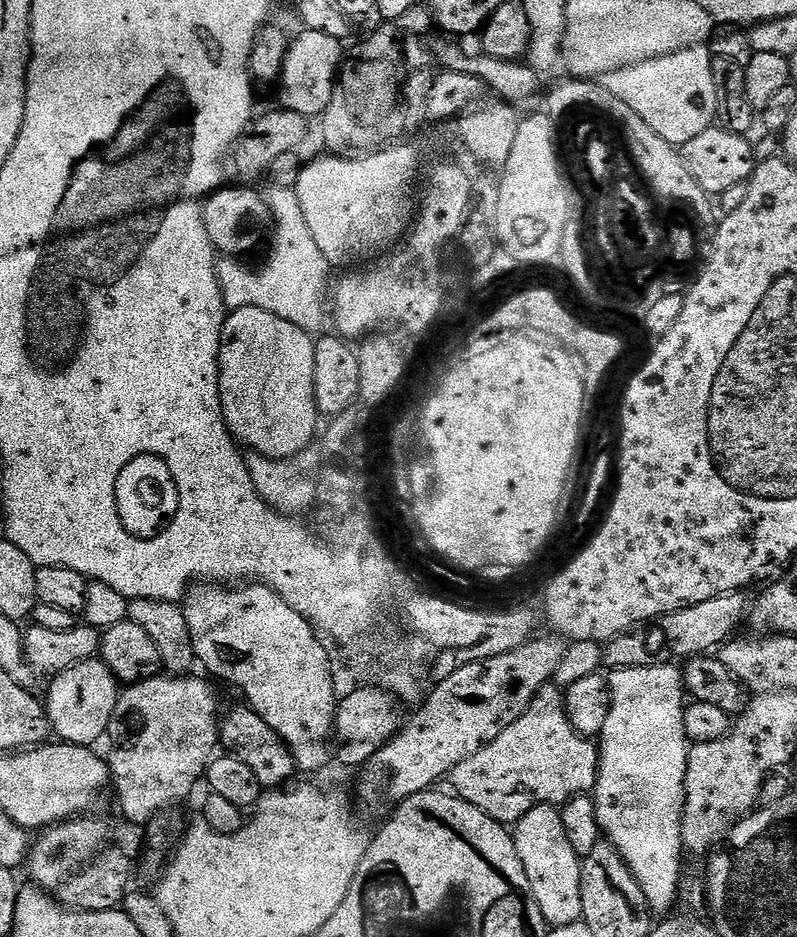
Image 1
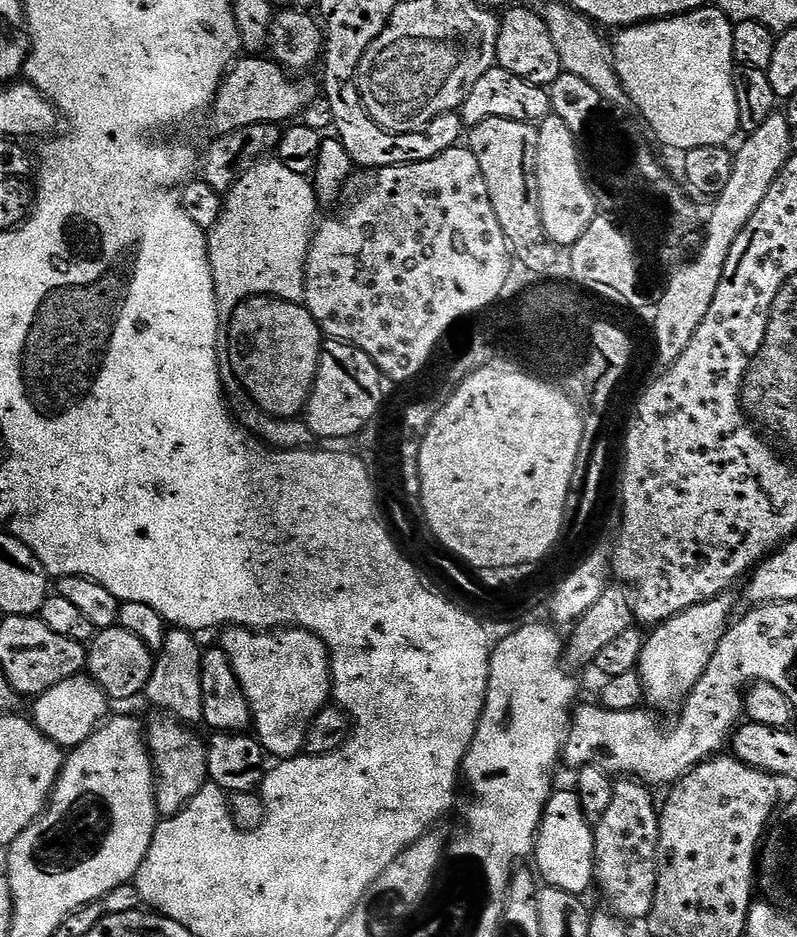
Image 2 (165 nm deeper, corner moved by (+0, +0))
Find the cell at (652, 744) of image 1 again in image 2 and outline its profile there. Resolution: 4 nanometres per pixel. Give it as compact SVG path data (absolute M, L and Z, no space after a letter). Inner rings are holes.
M728 594L716 596L698 606L690 606L676 616L671 616L663 624L655 625L649 631L652 633L647 633L643 641L638 673L644 686L643 699L648 704L652 703L653 709L675 709L688 699L691 688L706 672L718 644L729 630L730 621L733 619L730 597Z

